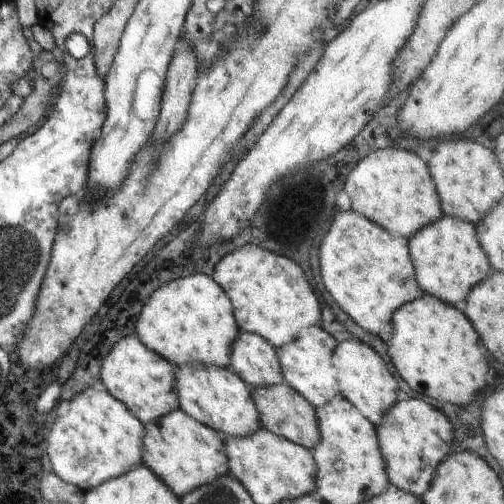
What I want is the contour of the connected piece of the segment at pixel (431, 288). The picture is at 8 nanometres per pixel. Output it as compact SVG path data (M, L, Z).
M451 216L428 224L408 239L409 254L414 264L416 282L428 293L456 310L464 312L470 290L493 273L486 252L480 246L476 225Z

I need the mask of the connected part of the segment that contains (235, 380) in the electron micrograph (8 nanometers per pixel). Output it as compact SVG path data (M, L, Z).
M187 363L175 374L175 394L181 411L223 436L250 436L262 428L248 387L229 367Z

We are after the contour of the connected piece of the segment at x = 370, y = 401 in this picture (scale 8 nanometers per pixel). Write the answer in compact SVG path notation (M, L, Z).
M356 338L338 341L334 350L334 368L338 374L342 397L354 404L375 427L379 427L384 416L398 404L400 397L398 384L382 357L368 344Z

